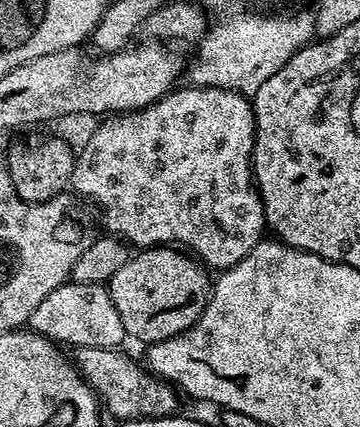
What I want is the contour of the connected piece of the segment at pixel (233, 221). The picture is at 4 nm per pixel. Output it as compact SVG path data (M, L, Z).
M197 86L175 87L158 99L155 104L132 112L111 115L86 140L82 152L77 153L70 183L79 197L87 196L92 203L98 204L102 211L102 224L107 233L125 240L127 245L135 249L157 248L159 246L181 246L189 250L207 269L225 270L236 266L250 253L267 231L266 215L262 205L262 195L258 193L258 185L252 179L254 171L254 106L251 97L242 96L232 90L223 88L199 88Z

